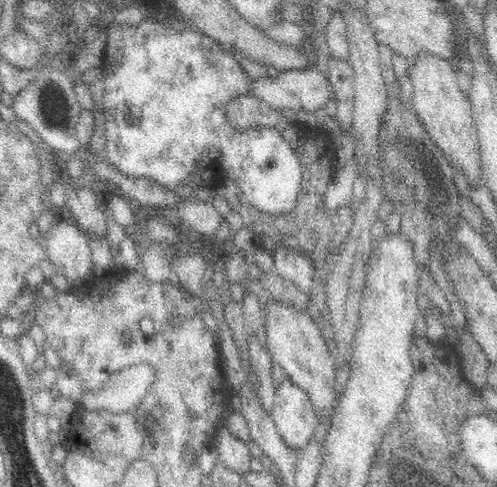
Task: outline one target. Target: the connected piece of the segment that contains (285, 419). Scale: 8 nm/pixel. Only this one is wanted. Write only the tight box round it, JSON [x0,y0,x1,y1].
[269,377,319,451]

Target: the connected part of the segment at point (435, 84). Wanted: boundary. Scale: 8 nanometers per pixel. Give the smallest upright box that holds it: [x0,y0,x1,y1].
[404,52,481,187]

